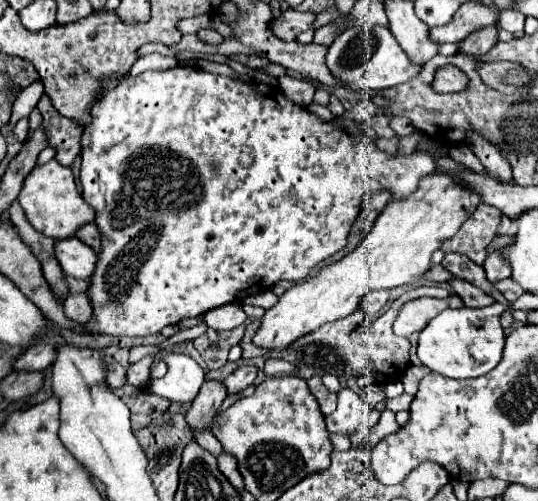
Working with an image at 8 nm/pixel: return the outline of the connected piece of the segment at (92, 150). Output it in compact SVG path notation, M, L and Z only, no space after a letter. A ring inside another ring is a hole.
M172 67L172 69L166 69L166 71L144 71L140 73L138 77L126 77L122 79L114 89L110 89L108 93L104 93L92 107L92 121L90 125L84 129L84 135L82 135L82 171L80 171L80 183L82 183L82 197L84 201L94 207L96 211L96 219L94 223L98 225L98 231L102 235L102 251L98 253L98 259L96 259L96 271L92 273L92 279L90 279L90 287L88 287L88 299L90 299L90 305L92 305L92 319L84 325L84 333L86 335L98 335L98 333L104 333L104 335L114 335L114 337L144 337L144 335L156 335L160 333L166 325L176 325L178 321L186 319L186 317L196 317L196 315L204 315L206 311L210 309L216 309L216 307L222 307L222 305L228 305L228 303L234 303L234 301L240 301L248 295L254 295L254 293L260 293L260 291L266 291L270 289L272 285L276 285L278 281L302 281L318 263L326 261L328 257L332 257L334 253L338 253L340 249L346 247L346 239L348 239L348 233L352 229L352 223L356 219L356 215L360 213L360 207L364 207L364 199L368 199L368 191L371 191L373 182L378 182L376 179L370 179L368 175L368 163L370 163L370 140L368 137L368 147L366 145L358 145L354 141L354 137L366 137L362 134L352 134L336 127L334 123L330 121L322 121L320 117L316 117L314 113L310 113L306 107L302 105L296 105L292 103L282 91L278 85L266 85L266 83L258 83L258 81L242 81L242 79L230 79L230 77L222 77L222 75L216 75L216 73L208 73L208 71L202 71L198 67Z

